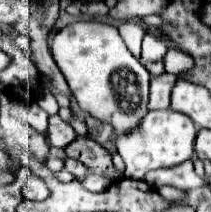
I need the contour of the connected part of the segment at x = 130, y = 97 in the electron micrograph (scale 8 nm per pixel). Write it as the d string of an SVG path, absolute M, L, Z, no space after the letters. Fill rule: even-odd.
M97 20L67 24L53 36L49 50L83 112L113 124L119 134L139 124L139 118L147 112L151 74L141 60L127 50L115 26Z

